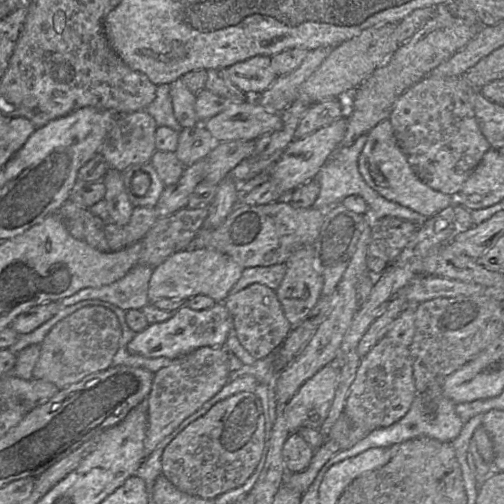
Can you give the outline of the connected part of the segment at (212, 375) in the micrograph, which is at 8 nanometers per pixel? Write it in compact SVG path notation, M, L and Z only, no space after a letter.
M200 347L183 355L157 371L151 391L145 401L147 428L144 439L145 458L158 444L171 434L181 422L195 413L204 403L217 394L230 380L228 351L222 347Z

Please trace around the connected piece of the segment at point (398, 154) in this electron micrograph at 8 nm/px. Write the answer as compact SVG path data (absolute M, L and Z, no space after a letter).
M389 119L377 124L367 135L367 141L358 159L358 170L364 181L382 197L427 218L455 203L456 197L431 188L417 176L406 154L397 143Z

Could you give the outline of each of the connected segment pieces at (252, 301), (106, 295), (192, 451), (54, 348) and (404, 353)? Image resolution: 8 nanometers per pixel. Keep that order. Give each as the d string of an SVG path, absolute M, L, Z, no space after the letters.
M253 283L235 294L229 294L223 302L232 318L240 344L256 360L278 349L292 329L275 291L265 285Z
M137 263L121 279L101 287L83 288L58 302L60 307L70 306L82 300L99 299L127 311L142 309L149 304L148 283L154 268Z
M240 392L219 401L203 416L190 423L164 449L161 474L181 492L214 499L240 487L255 471L264 449L265 417L260 398L253 392Z
M86 306L54 325L40 344L32 376L53 383L62 390L87 375L107 369L118 349L121 327L117 316L102 306Z
M385 336L362 358L350 387L345 415L368 434L400 420L410 409L418 392L413 374L413 357L409 347Z

